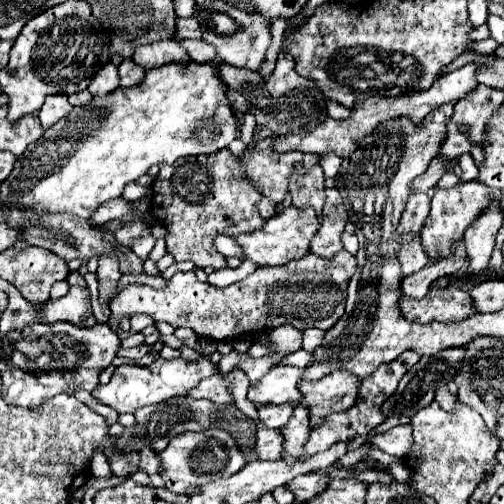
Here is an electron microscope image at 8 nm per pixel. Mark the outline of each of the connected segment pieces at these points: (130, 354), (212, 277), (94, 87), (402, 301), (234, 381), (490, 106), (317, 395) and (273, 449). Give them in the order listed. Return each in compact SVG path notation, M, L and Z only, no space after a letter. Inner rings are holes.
M143 343L140 346L130 348L130 349L118 349L118 353L116 353L117 356L120 357L126 357L132 360L133 362L139 361L141 358L143 358L145 355L147 355L150 352L150 349L147 344Z
M242 261L242 265L236 267L236 269L222 267L222 269L218 269L218 271L212 271L212 273L208 275L208 283L210 283L212 287L222 289L222 287L228 287L228 285L232 285L232 283L236 283L236 281L248 277L248 275L254 273L256 269L258 269L258 267L252 265L250 261Z
M106 63L106 65L94 75L92 83L88 85L88 91L90 91L92 95L100 97L100 95L112 93L118 85L120 85L120 79L118 79L118 69L116 69L116 65Z
M458 287L430 288L424 299L415 299L401 292L398 307L404 319L414 323L462 321L476 311L468 293Z
M232 369L232 373L228 373L226 381L228 381L228 385L230 385L230 391L232 391L232 397L234 397L234 401L236 401L236 407L238 407L244 415L256 419L256 407L252 407L252 403L246 401L246 391L248 391L248 387L250 387L248 375L246 375L242 369Z
M480 85L476 87L476 91L472 91L472 95L460 99L454 105L454 115L452 121L456 121L458 125L464 123L468 125L468 135L482 147L482 139L484 139L484 125L490 119L490 115L500 107L502 103L502 93Z
M334 371L320 381L300 381L302 397L292 405L308 407L310 425L316 427L326 415L346 411L356 403L360 383L348 371Z
M260 427L256 431L254 451L256 451L258 459L264 459L264 461L280 459L280 455L282 455L282 435L280 435L280 431Z

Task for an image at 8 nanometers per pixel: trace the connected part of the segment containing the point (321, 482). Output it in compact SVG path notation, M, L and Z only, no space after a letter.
M308 473L308 475L296 477L292 483L284 485L284 487L286 487L288 491L294 493L296 501L304 503L304 501L316 497L316 495L318 495L326 485L328 485L326 475L322 475L322 473Z

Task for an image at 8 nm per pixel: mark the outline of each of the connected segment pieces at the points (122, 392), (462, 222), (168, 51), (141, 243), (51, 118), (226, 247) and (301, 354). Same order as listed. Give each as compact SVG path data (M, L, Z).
M202 357L200 361L184 361L184 359L156 359L152 365L148 367L142 367L142 365L120 365L110 383L108 385L98 385L96 391L92 391L92 395L112 407L114 411L118 413L134 413L136 409L144 407L144 405L152 405L152 403L162 403L170 397L178 397L178 395L186 395L192 387L196 387L204 377L210 377L216 373L216 365L208 359L208 357Z
M466 181L452 189L436 189L432 203L430 203L430 215L422 229L422 247L428 257L442 259L448 257L452 251L452 243L462 239L466 227L480 215L480 211L490 203L490 191L478 181Z
M162 39L150 45L142 45L134 51L132 61L144 69L154 69L166 63L184 63L188 61L186 49L176 39Z
M148 235L148 237L138 237L138 239L132 241L132 251L134 251L140 259L148 259L148 253L152 251L154 243L156 243L156 239L154 239L152 235Z
M48 95L48 99L44 101L44 105L40 109L40 115L38 115L42 121L42 127L44 129L52 127L58 119L68 115L70 109L72 109L72 105L68 103L66 95Z
M218 235L218 237L214 239L214 247L216 247L222 255L226 255L226 257L242 257L242 249L240 249L238 243L236 243L232 237L228 237L228 235Z
M298 349L296 353L290 353L288 357L284 357L282 361L278 361L280 365L292 365L292 367L300 367L300 369L304 369L304 367L308 367L310 363L312 363L312 353L306 353L304 349Z

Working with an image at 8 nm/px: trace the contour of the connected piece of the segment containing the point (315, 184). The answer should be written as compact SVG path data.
M320 165L312 167L308 175L292 175L292 183L288 183L288 191L292 195L292 203L300 209L304 207L314 207L318 217L322 217L322 205L326 201L324 195L324 171Z

